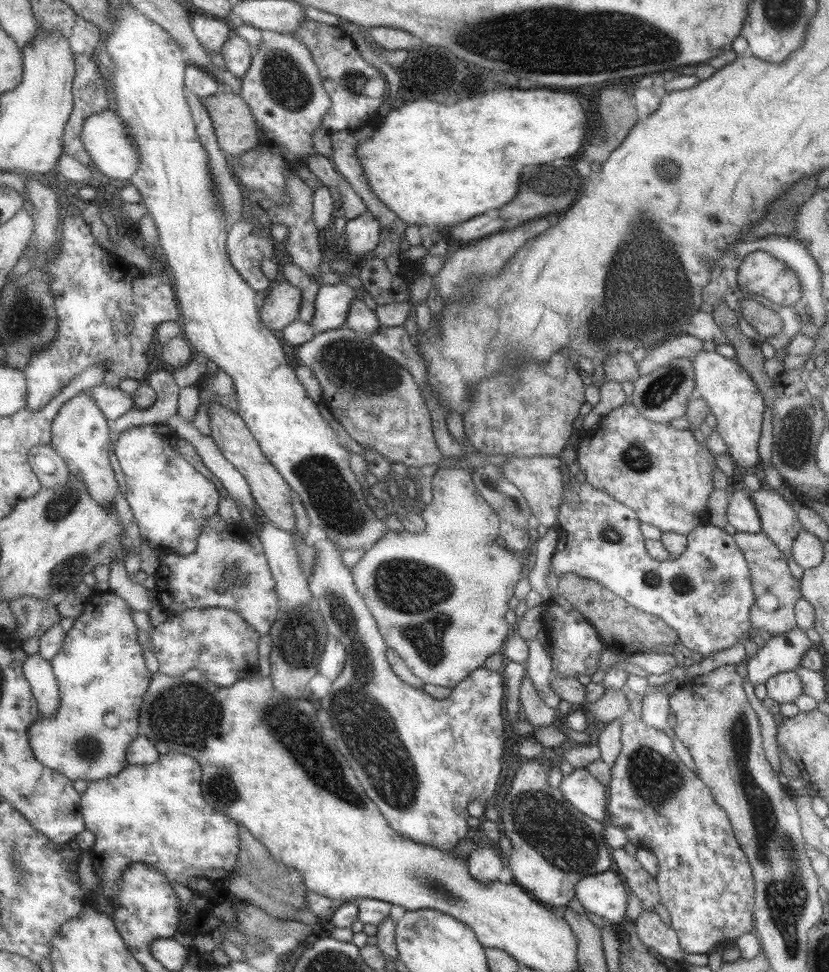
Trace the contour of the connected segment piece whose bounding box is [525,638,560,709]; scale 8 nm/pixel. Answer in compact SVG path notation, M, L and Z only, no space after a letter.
M536 638L528 642L525 667L535 688L535 693L541 698L543 704L557 709L560 699L549 687L549 678L553 669L552 658Z

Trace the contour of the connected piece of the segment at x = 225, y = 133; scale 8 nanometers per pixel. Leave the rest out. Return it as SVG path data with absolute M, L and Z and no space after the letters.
M226 90L203 101L214 120L215 136L223 152L240 155L259 142L254 115L240 95Z

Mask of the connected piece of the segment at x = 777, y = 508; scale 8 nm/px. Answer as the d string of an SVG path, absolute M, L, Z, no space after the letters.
M765 486L755 491L747 491L757 511L762 533L773 541L784 556L791 556L792 540L802 528L790 503L781 497L779 491Z

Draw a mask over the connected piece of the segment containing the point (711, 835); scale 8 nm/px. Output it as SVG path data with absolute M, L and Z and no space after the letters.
M637 717L632 722L625 722L625 723L622 722L620 728L620 742L621 742L621 752L617 754L617 758L615 758L615 761L613 761L613 764L610 766L610 781L608 784L609 800L607 800L607 806L606 806L606 813L609 814L609 824L610 826L619 828L619 830L623 830L627 842L631 842L631 844L635 844L637 847L643 847L656 856L658 870L657 870L657 875L654 877L654 879L656 880L657 883L658 895L660 896L660 904L662 904L666 908L666 911L668 912L668 918L670 919L672 929L675 930L676 932L680 949L685 954L689 953L689 954L708 955L708 953L710 953L711 950L713 950L713 948L719 946L719 942L722 942L724 944L724 947L729 945L729 943L735 943L735 940L737 940L737 938L739 938L739 936L741 936L743 932L753 931L752 910L754 907L754 878L752 877L752 870L750 869L748 860L746 859L744 852L740 849L737 839L734 837L731 824L727 819L725 812L720 808L720 806L717 806L717 804L715 804L714 796L710 793L709 787L703 781L699 780L699 777L696 775L695 771L691 771L690 769L685 767L685 765L683 765L683 762L679 760L679 758L677 758L675 752L673 751L671 738L665 736L662 730L657 730L656 728L645 725L643 722L641 722L641 718Z

